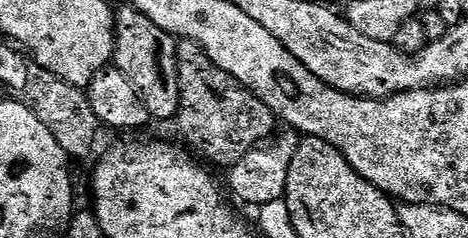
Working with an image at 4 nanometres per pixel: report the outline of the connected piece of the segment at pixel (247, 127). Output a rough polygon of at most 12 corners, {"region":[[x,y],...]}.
{"region":[[178,40],[177,124],[224,165],[276,134],[269,105]]}

